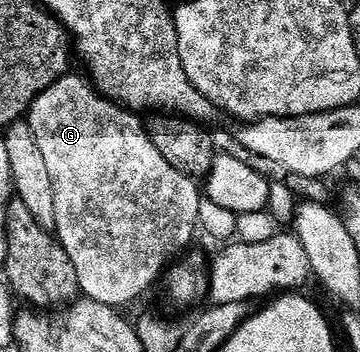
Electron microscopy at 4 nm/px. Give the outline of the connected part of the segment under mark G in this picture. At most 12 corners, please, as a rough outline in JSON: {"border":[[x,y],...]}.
{"border":[[68,75],[31,104],[86,300],[131,305],[199,225],[144,118]]}

